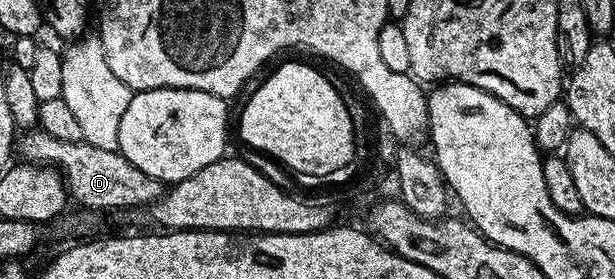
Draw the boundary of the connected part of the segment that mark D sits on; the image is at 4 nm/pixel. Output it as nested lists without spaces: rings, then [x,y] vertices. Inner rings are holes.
[[[41,130],[23,131],[16,144],[17,151],[22,152],[21,159],[32,164],[53,166],[62,173],[69,195],[75,205],[86,210],[103,210],[102,208],[142,208],[151,206],[164,193],[163,181],[144,174],[140,166],[132,166],[121,152],[104,150],[100,146],[85,142],[62,142],[52,138],[52,134]]]

